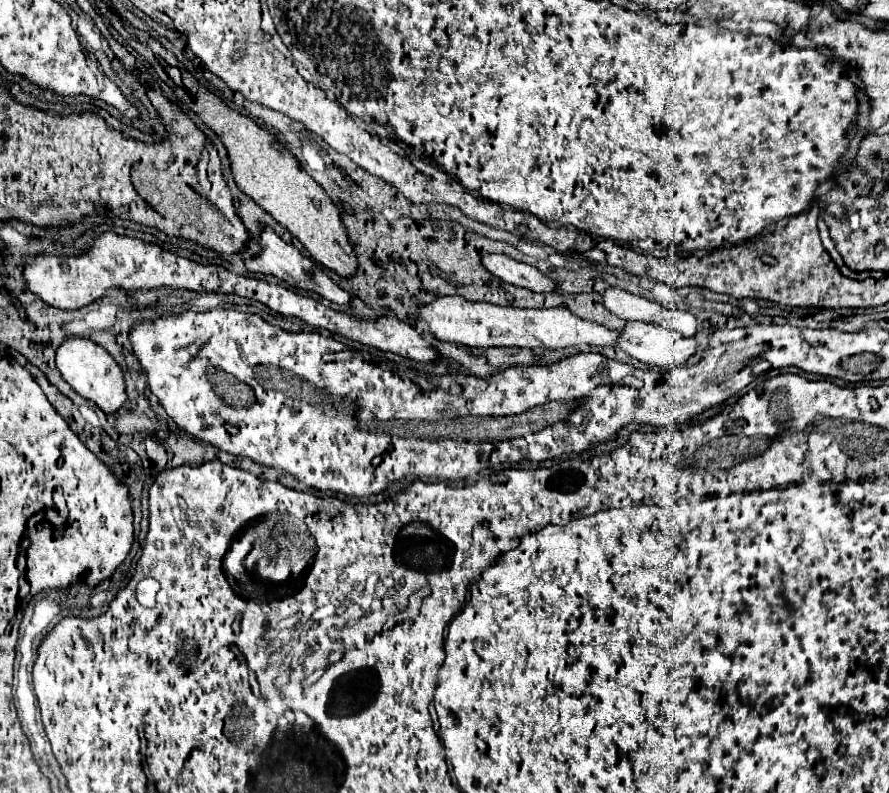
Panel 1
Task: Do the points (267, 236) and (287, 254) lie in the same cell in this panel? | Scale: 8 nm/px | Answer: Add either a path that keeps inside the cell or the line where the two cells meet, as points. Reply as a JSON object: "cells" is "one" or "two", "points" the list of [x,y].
{"cells":"one","points":[[275,248]]}

